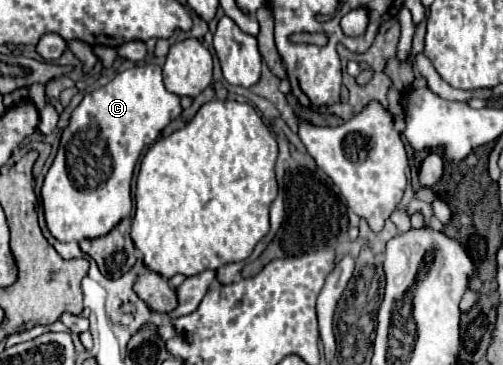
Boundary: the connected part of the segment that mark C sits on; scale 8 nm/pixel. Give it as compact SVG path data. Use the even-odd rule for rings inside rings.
M159 65L127 69L105 87L85 95L61 135L57 157L41 189L51 235L63 243L101 237L127 217L131 213L131 179L137 159L159 137L161 129L179 115L179 97L165 89ZM99 129L107 143L99 145Z

